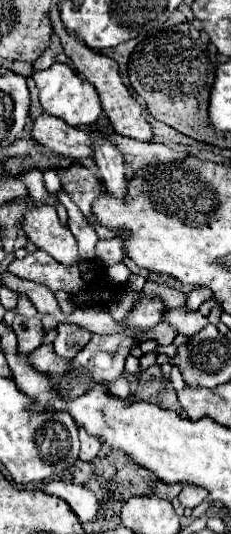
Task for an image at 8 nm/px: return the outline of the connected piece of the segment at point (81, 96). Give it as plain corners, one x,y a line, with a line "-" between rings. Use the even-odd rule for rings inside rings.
55,62
47,70
35,72
33,80
35,80
37,88
39,88
39,100
41,100
41,106
45,108
45,112
69,122
71,126
91,124
93,120
97,120
103,114
95,88
87,80
79,78
69,64

